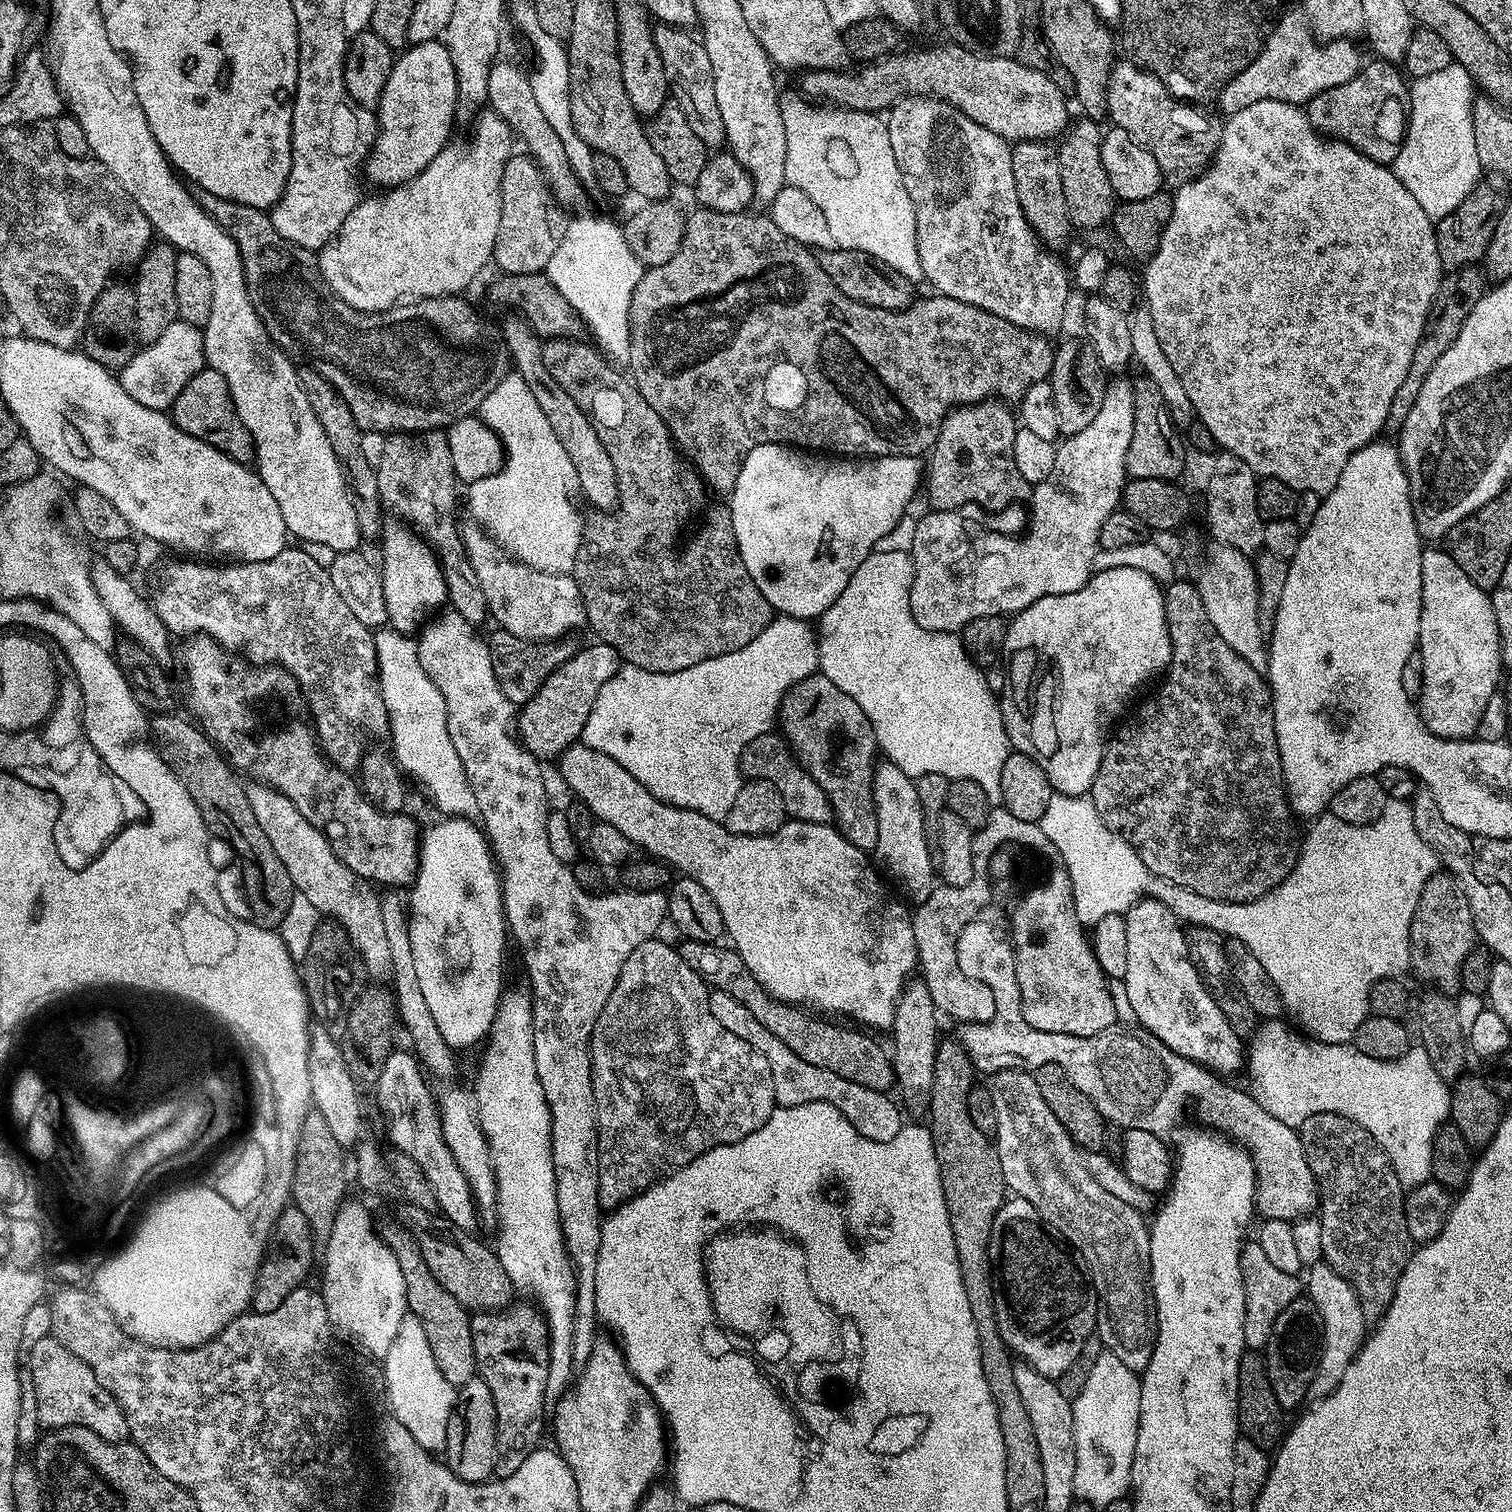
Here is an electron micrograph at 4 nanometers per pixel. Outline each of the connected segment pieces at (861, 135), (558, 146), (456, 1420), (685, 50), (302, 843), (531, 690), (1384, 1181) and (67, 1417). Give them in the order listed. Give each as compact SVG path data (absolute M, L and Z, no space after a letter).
M785 95L780 106L782 110L782 122L786 126L787 187L806 190L806 194L810 194L810 198L814 198L814 202L818 202L820 209L828 213L829 217L836 218L836 215L840 212L840 224L838 220L839 247L849 248L850 250L862 250L866 254L870 254L874 258L886 262L886 266L898 270L898 274L902 274L906 279L913 282L923 281L924 271L922 270L922 262L918 256L918 246L916 245L916 208L910 202L910 194L904 185L904 175L900 173L900 167L894 158L894 146L890 146L890 130L888 129L885 117L874 112L855 112L849 108L841 108L839 106L829 108L817 106L807 99L801 98L799 95L796 96Z
M497 59L490 70L490 82L488 83L488 104L512 125L513 133L522 135L528 139L527 151L533 160L536 161L541 172L544 173L545 181L550 185L551 191L556 191L560 200L572 200L580 192L580 184L572 173L572 164L564 153L565 141L558 138L558 134L550 126L550 122L538 108L537 99L534 98L534 91L531 90L529 73L523 72L516 64L508 60Z
M475 1378L458 1388L444 1448L448 1452L448 1469L459 1480L482 1484L493 1479L496 1470L496 1411L494 1394L484 1380Z
M657 23L652 37L658 46L662 66L666 70L668 90L673 101L680 103L683 119L690 122L690 130L702 138L709 150L725 147L722 110L718 110L718 98L714 96L714 70L710 66L710 54L706 54L703 43L691 36L691 31L676 27L675 24Z
M259 782L249 783L247 790L250 806L254 806L254 818L258 818L258 826L262 826L266 838L270 838L274 854L282 858L282 866L286 866L286 874L290 874L293 889L307 898L319 910L321 917L346 930L366 972L372 976L387 977L392 970L390 945L382 926L377 889L336 857L330 842L326 842L324 835L310 826L302 814L298 814L298 806L294 806L294 802L290 802L281 792Z
M496 630L493 636L487 637L492 669L500 683L500 689L506 694L506 698L514 706L522 706L558 670L558 666L566 663L572 655L578 651L578 644L572 638L560 638L557 640L524 640L522 637L515 637L503 630Z
M1318 1113L1306 1118L1298 1131L1306 1161L1319 1188L1318 1219L1322 1226L1323 1259L1352 1283L1365 1313L1379 1318L1392 1301L1398 1278L1408 1265L1414 1248L1404 1213L1406 1189L1400 1184L1390 1158L1358 1122L1336 1113Z
M55 1336L41 1338L26 1354L26 1375L33 1380L38 1402L38 1418L45 1429L86 1426L108 1442L125 1443L129 1439L126 1414L122 1406L94 1378L94 1370L75 1356Z

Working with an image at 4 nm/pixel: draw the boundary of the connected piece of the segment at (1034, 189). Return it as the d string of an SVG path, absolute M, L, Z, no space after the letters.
M1048 140L1019 141L1012 148L1012 165L1014 166L1014 186L1018 190L1018 202L1022 206L1022 214L1026 214L1030 226L1047 247L1060 250L1060 247L1067 242L1068 235L1074 232L1074 225L1068 219L1057 145Z

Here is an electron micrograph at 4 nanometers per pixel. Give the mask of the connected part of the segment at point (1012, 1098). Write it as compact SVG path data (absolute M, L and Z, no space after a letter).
M1015 1068L1005 1072L997 1072L991 1077L992 1099L990 1107L996 1119L994 1143L998 1150L998 1158L1002 1162L1002 1174L1005 1185L1012 1188L1017 1197L1030 1202L1038 1210L1049 1228L1063 1236L1073 1248L1078 1250L1081 1260L1088 1266L1092 1275L1092 1284L1096 1288L1095 1331L1100 1332L1103 1347L1112 1352L1131 1372L1139 1373L1152 1354L1154 1336L1150 1331L1150 1228L1137 1209L1126 1202L1114 1198L1114 1194L1106 1194L1098 1182L1088 1172L1087 1163L1082 1159L1076 1143L1070 1134L1054 1118L1054 1110L1046 1106L1046 1098L1042 1098L1042 1090L1038 1090L1038 1082L1031 1071Z

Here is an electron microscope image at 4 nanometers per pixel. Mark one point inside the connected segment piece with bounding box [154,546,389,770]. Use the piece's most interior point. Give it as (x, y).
(285, 612)

